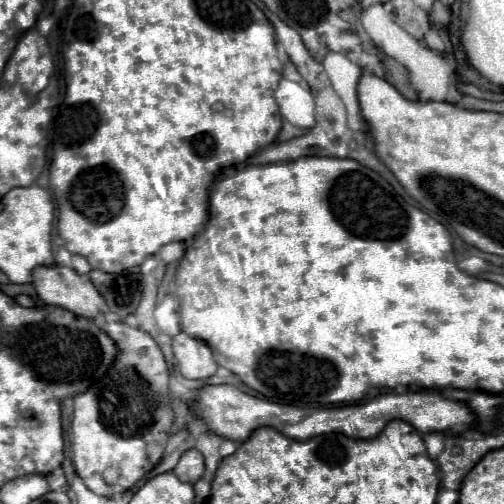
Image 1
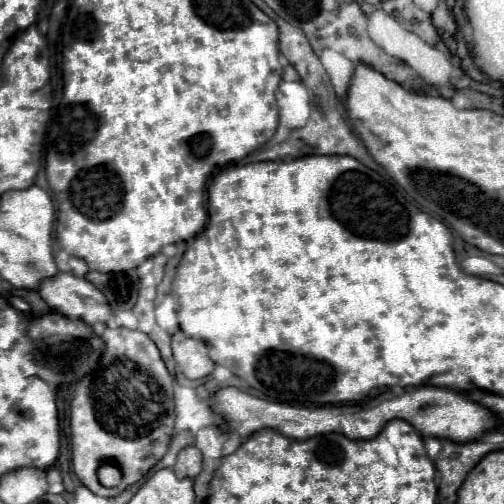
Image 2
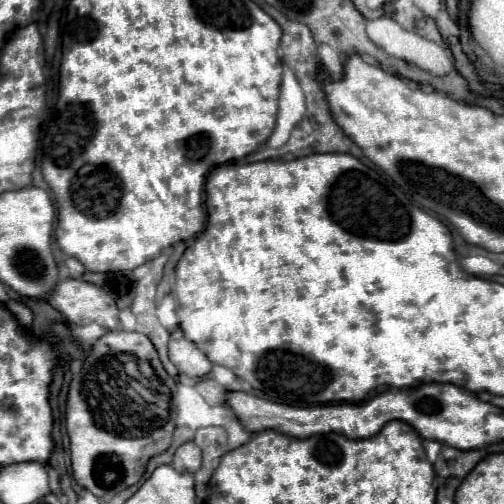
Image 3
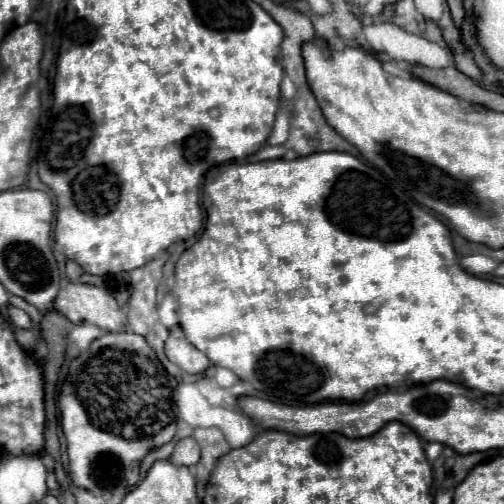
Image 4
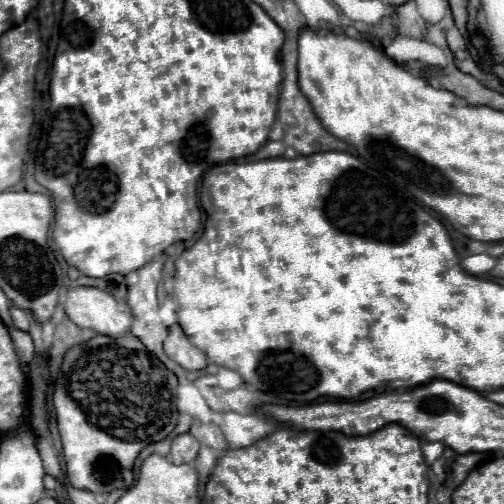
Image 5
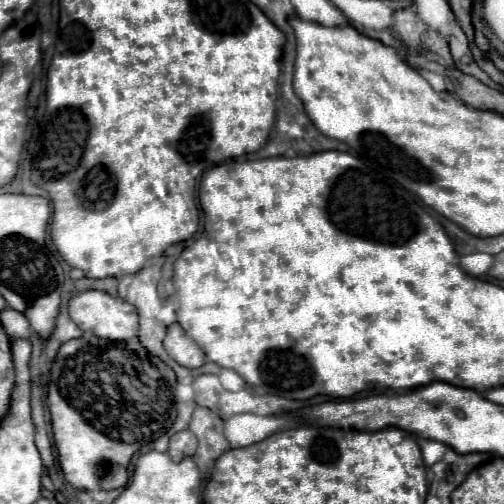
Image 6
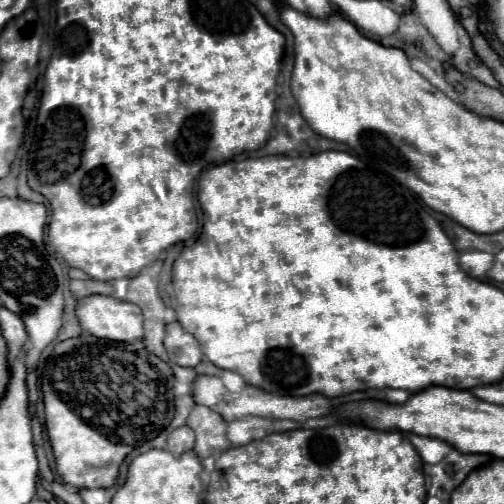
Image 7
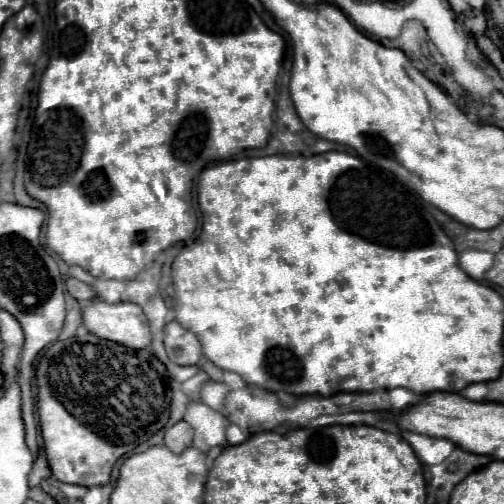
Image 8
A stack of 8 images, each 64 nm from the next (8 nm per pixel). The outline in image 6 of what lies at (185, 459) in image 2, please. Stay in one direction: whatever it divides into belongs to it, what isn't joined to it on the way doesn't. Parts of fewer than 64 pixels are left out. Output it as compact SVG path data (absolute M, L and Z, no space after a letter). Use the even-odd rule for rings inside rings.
M182 430L182 432L176 432L172 438L170 438L170 448L168 448L168 454L174 462L180 462L188 456L192 456L196 452L198 444L196 444L196 436L192 436L192 432L188 430Z

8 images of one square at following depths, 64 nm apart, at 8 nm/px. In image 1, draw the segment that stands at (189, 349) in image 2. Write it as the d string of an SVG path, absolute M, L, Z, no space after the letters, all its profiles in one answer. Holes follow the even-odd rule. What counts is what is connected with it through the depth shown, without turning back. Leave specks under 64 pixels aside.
M180 332L178 336L174 336L174 340L170 340L170 345L182 376L190 380L208 380L210 376L214 376L218 364L212 350L202 340L190 338L188 334Z

